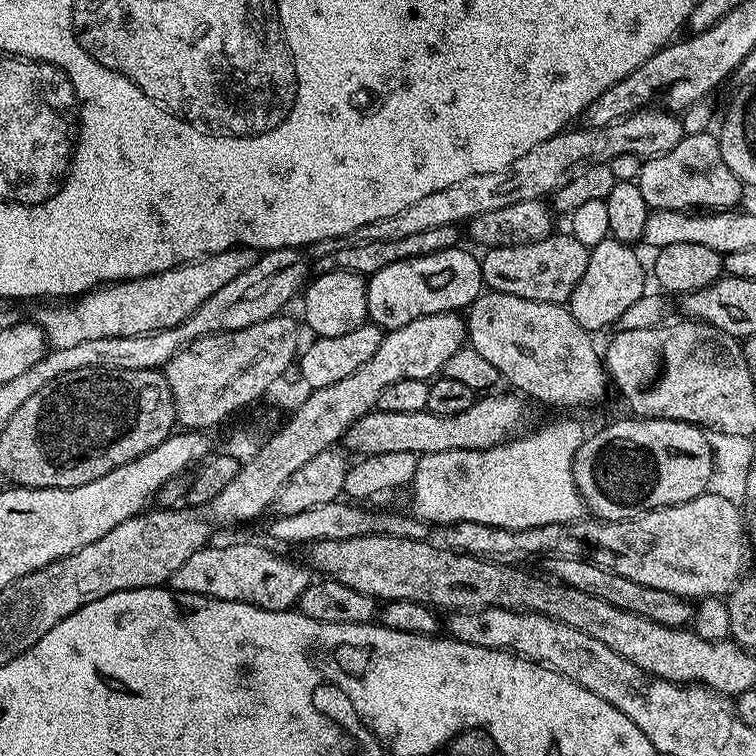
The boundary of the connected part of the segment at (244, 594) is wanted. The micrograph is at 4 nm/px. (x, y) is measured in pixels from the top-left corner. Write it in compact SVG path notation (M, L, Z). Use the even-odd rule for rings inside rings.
M229 542L221 548L199 548L178 570L174 570L170 587L174 592L202 594L226 602L242 602L262 610L286 612L295 609L310 583L310 575L300 564L263 548L260 544Z

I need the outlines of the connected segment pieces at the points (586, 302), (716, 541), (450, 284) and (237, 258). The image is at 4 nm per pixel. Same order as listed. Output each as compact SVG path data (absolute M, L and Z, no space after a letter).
M611 238L598 242L590 249L586 262L586 274L582 274L578 286L574 286L572 297L568 299L566 305L568 311L578 322L578 326L585 328L588 333L597 334L596 332L602 331L603 328L608 328L611 324L615 325L622 318L622 314L626 314L627 308L634 306L634 302L638 302L638 298L646 295L646 288L644 288L646 264L640 261L640 256L635 252L636 250L631 244L623 244L621 240Z
M706 491L698 498L690 498L690 502L672 504L668 508L656 508L653 512L645 512L643 516L637 516L635 520L602 520L599 518L581 518L571 520L568 524L547 524L537 528L522 528L513 530L499 528L498 526L486 526L482 522L458 522L457 524L442 524L439 526L424 526L418 536L423 541L428 541L438 550L448 550L456 553L464 553L470 556L480 557L483 560L492 561L496 564L519 565L520 560L527 556L544 556L543 558L574 558L594 562L594 566L602 566L606 570L614 570L614 574L622 574L622 578L631 578L633 582L642 582L642 586L654 586L654 590L670 590L670 594L687 596L689 598L703 598L705 596L727 597L733 588L741 583L740 575L744 572L744 536L746 537L746 520L741 509L734 502L726 502L726 498L718 498L718 494Z
M464 246L447 248L434 254L426 254L418 258L410 258L402 262L394 262L390 266L382 266L368 281L368 320L379 328L391 330L401 328L423 316L442 314L443 312L459 313L467 309L480 296L485 287L480 269L480 260L472 257Z
M239 246L234 248L227 248L226 250L222 250L221 252L213 252L210 256L202 256L198 260L192 261L190 264L179 264L177 268L171 268L170 270L166 270L165 272L159 272L158 274L154 274L153 276L143 276L142 278L138 278L137 280L121 280L119 282L112 282L107 286L97 287L95 290L85 293L81 298L75 299L73 302L67 303L70 304L66 308L52 308L38 317L38 323L42 331L44 332L44 339L47 341L52 348L65 348L66 346L78 346L78 342L90 342L93 338L114 338L115 336L138 336L138 335L146 335L152 332L158 332L162 330L166 330L168 327L176 327L180 323L184 322L191 315L193 315L200 306L212 294L218 293L218 290L222 289L222 286L226 286L228 282L232 282L234 278L238 278L240 274L244 271L250 270L252 266L257 262L258 252L257 249L254 248L241 248Z

